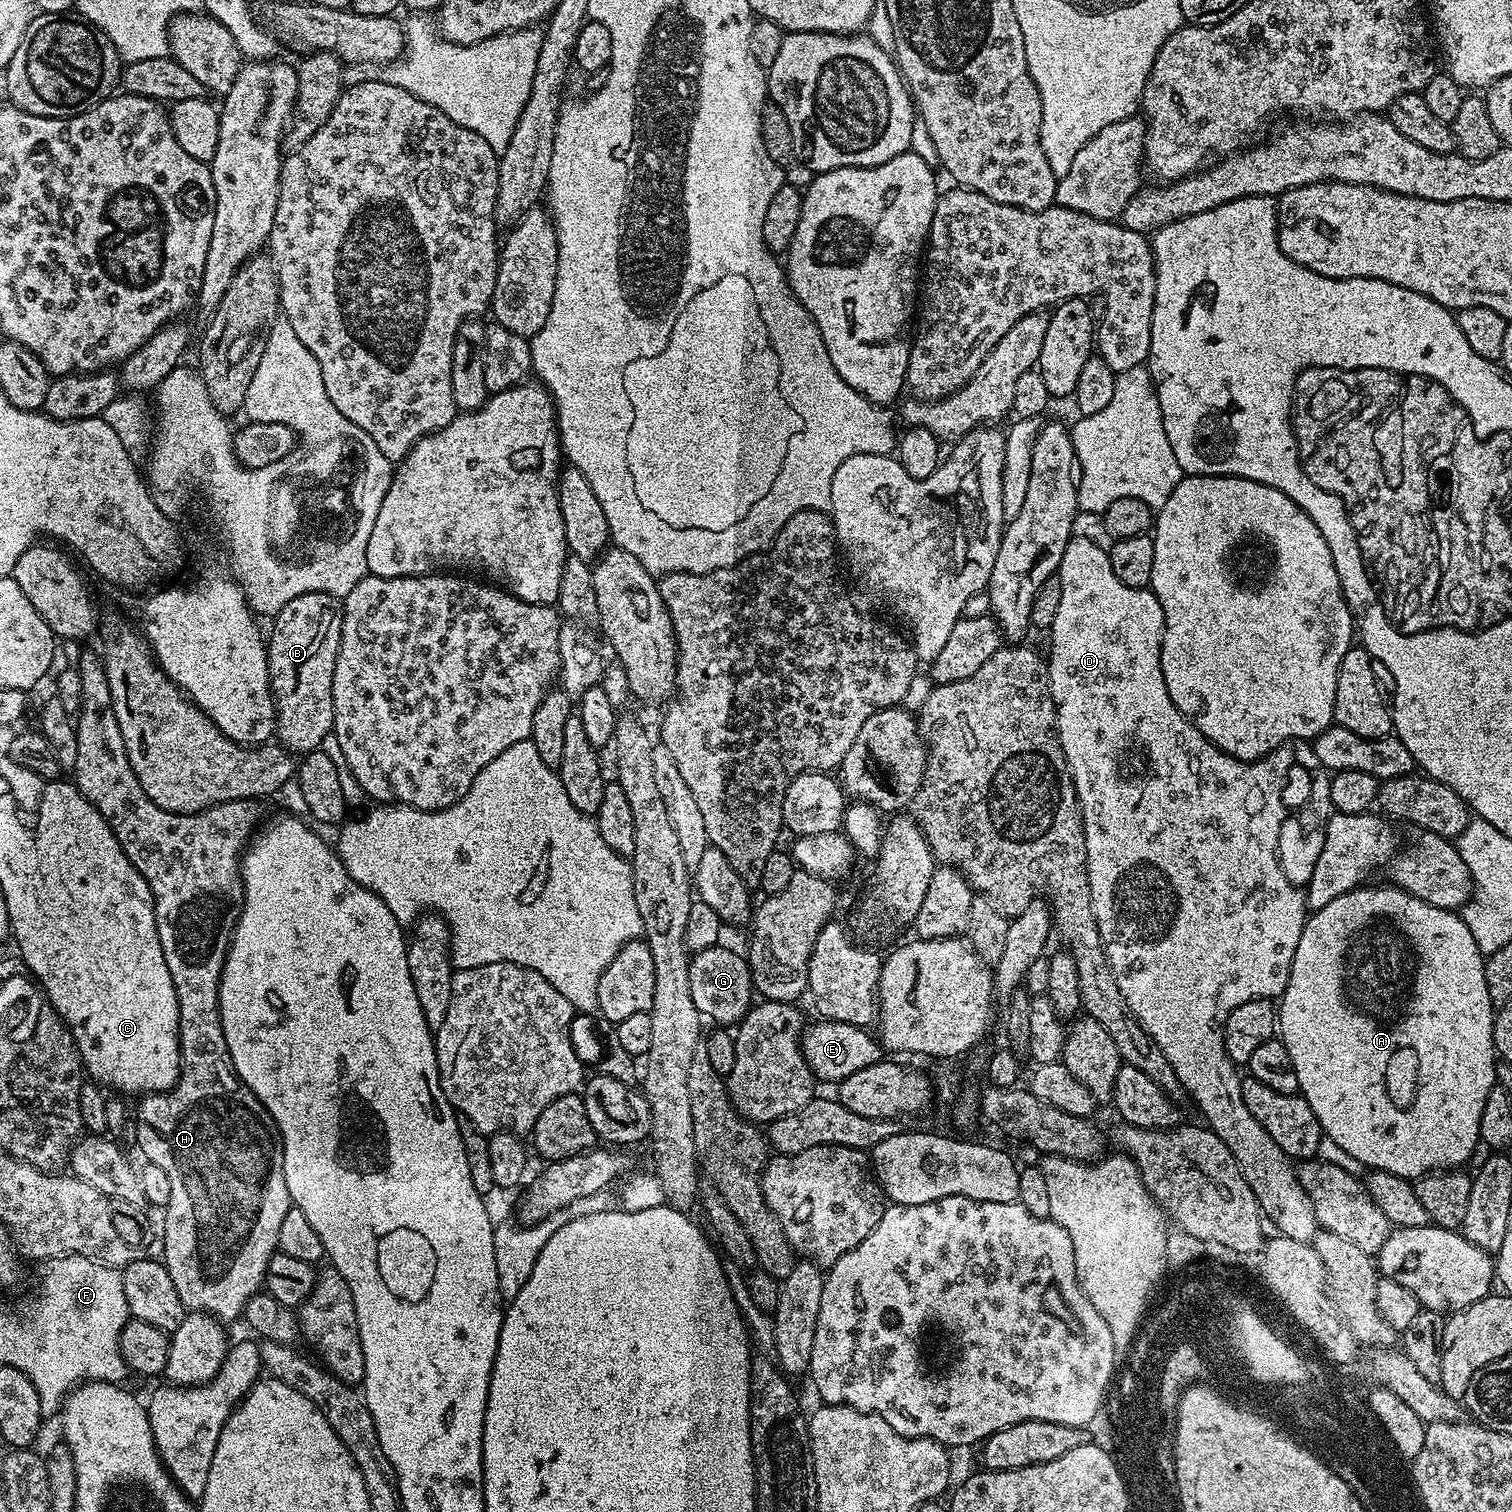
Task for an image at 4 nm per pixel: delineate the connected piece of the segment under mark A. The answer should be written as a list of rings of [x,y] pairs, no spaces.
[[[1395,886],[1368,887],[1350,889],[1334,898],[1334,902],[1322,906],[1322,910],[1312,912],[1304,923],[1298,950],[1294,950],[1288,985],[1278,1000],[1278,1032],[1286,1050],[1290,1050],[1294,1070],[1298,1070],[1299,1095],[1310,1102],[1310,1110],[1314,1110],[1314,1118],[1318,1118],[1323,1135],[1338,1142],[1346,1154],[1358,1158],[1365,1169],[1389,1172],[1415,1182],[1437,1170],[1456,1170],[1467,1165],[1476,1144],[1480,1142],[1482,1106],[1486,1106],[1486,1094],[1497,1087],[1498,1057],[1492,1033],[1494,1005],[1490,990],[1486,990],[1485,953],[1480,951],[1478,942],[1474,942],[1474,934],[1470,934],[1463,915],[1430,906],[1430,902],[1422,902],[1422,898],[1414,898],[1414,894]]]

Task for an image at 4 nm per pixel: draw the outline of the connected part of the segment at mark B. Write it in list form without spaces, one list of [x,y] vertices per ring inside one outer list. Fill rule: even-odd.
[[[325,592],[302,594],[276,613],[272,624],[272,636],[267,637],[268,673],[272,687],[272,699],[276,702],[275,739],[293,754],[307,754],[319,749],[326,734],[332,731],[334,722],[334,666],[338,662],[338,650],[342,638],[344,605],[339,599]]]

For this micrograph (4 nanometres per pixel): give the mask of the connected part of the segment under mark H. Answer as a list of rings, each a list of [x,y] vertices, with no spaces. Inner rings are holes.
[[[84,652],[80,656],[80,711],[75,717],[76,733],[78,734],[78,758],[74,769],[74,783],[88,801],[102,814],[102,818],[110,826],[114,838],[122,846],[126,858],[146,878],[152,891],[156,905],[156,929],[158,942],[162,942],[162,954],[166,958],[166,966],[170,970],[170,978],[174,982],[174,990],[178,998],[178,1018],[180,1019],[180,1077],[176,1079],[173,1088],[167,1092],[148,1094],[136,1108],[136,1144],[140,1147],[143,1159],[149,1164],[160,1167],[170,1177],[170,1202],[163,1209],[164,1216],[164,1256],[162,1263],[170,1274],[170,1282],[174,1282],[174,1290],[178,1290],[178,1298],[182,1298],[188,1312],[206,1312],[221,1322],[228,1320],[239,1321],[244,1314],[244,1307],[250,1297],[261,1291],[264,1276],[268,1272],[270,1258],[278,1251],[278,1229],[286,1219],[286,1214],[294,1207],[290,1198],[290,1190],[286,1190],[286,1170],[284,1169],[284,1147],[280,1137],[280,1127],[266,1110],[266,1106],[257,1096],[240,1081],[240,1075],[234,1070],[234,1062],[230,1058],[230,1050],[226,1046],[226,1034],[222,1034],[222,1018],[220,1017],[220,1003],[218,990],[220,989],[220,975],[228,947],[232,945],[232,932],[240,917],[240,907],[244,902],[244,883],[240,880],[240,862],[244,849],[248,847],[254,833],[257,831],[260,820],[259,803],[256,800],[232,800],[229,804],[216,804],[207,809],[206,814],[158,814],[158,809],[150,798],[146,798],[146,790],[134,781],[134,770],[126,762],[122,730],[118,730],[118,722],[110,718],[110,701],[108,698],[108,683],[104,673],[101,657],[92,652]]]

